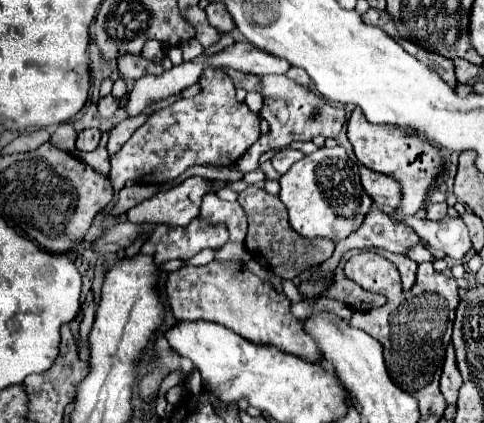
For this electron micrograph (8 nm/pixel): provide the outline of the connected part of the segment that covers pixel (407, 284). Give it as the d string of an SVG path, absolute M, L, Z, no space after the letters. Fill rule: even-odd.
M374 249L374 251L376 251L378 255L382 255L382 257L386 257L388 261L392 261L392 263L398 267L400 275L402 275L402 285L404 285L404 289L412 289L412 285L416 283L416 269L418 269L418 263L412 261L412 259L408 259L406 255L388 253L388 251L384 251L384 249Z

